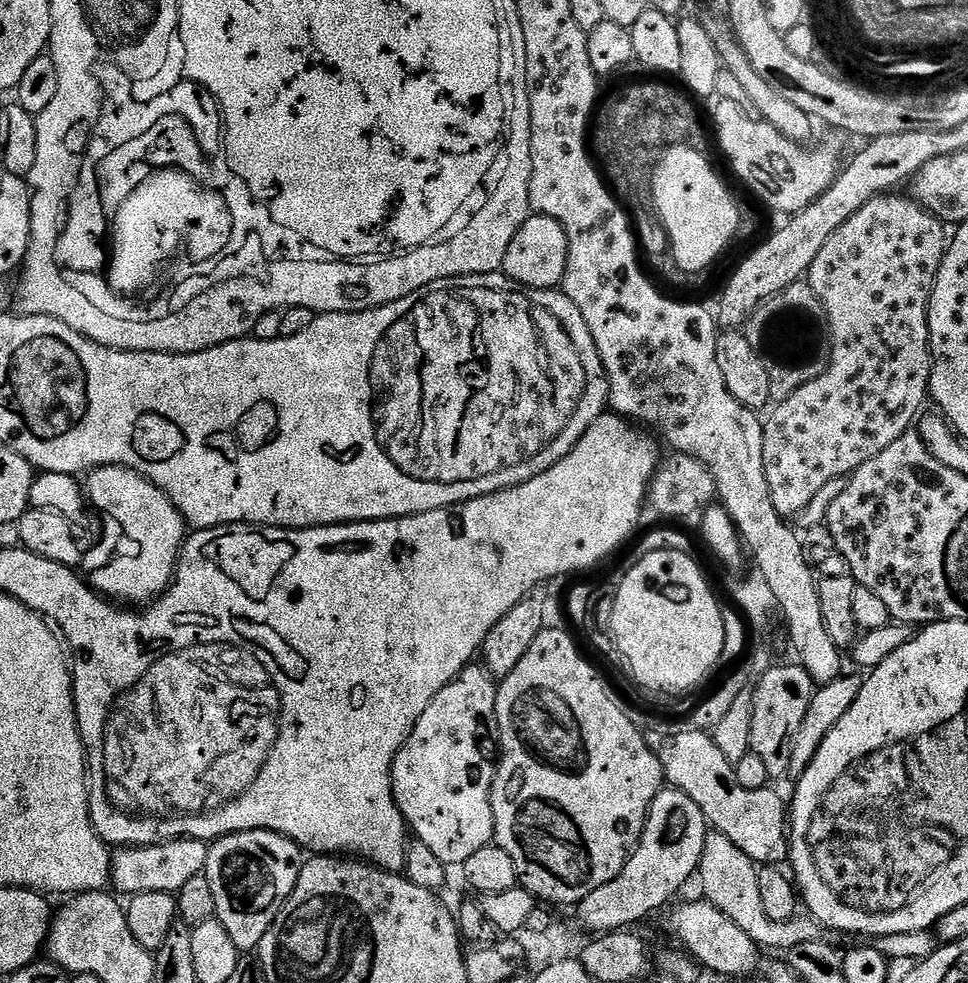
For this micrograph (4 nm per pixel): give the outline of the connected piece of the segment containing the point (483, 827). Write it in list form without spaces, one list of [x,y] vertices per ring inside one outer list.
[[[473,662],[462,669],[445,688],[438,690],[438,698],[426,706],[426,714],[418,718],[414,734],[406,738],[392,763],[392,793],[398,810],[404,815],[405,824],[411,835],[446,866],[462,866],[466,858],[489,847],[496,839],[492,787],[496,777],[500,735],[496,717],[497,687],[497,681],[479,663]]]

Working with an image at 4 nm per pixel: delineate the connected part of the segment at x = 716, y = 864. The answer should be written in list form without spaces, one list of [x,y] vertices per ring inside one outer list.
[[[709,830],[706,834],[706,846],[702,850],[702,858],[698,869],[698,881],[704,887],[703,899],[713,904],[730,922],[735,922],[744,933],[750,934],[750,938],[761,949],[781,948],[787,950],[794,946],[802,946],[802,942],[814,942],[821,939],[822,928],[811,916],[807,914],[797,915],[790,922],[774,922],[772,918],[766,918],[766,909],[762,907],[762,897],[758,891],[758,865],[726,834]]]

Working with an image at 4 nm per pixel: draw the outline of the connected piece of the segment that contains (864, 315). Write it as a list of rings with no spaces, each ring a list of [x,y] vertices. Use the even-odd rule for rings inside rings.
[[[900,194],[876,196],[870,202],[866,202],[866,206],[862,206],[862,210],[858,210],[858,214],[854,214],[854,218],[846,218],[846,222],[842,222],[842,226],[838,226],[838,230],[834,230],[834,234],[830,234],[826,246],[822,246],[818,258],[814,258],[814,262],[806,273],[806,283],[812,287],[814,294],[818,294],[824,307],[826,332],[830,337],[830,355],[827,357],[826,367],[822,375],[814,378],[809,384],[803,384],[798,390],[794,390],[794,394],[790,394],[788,400],[779,401],[775,405],[776,409],[773,407],[767,413],[769,416],[766,416],[764,420],[762,458],[766,466],[766,482],[770,482],[774,510],[778,510],[778,514],[785,518],[799,517],[805,512],[810,506],[814,494],[818,494],[818,490],[822,490],[822,486],[826,486],[826,482],[844,480],[852,473],[857,472],[866,462],[870,462],[870,458],[882,454],[882,450],[886,450],[886,446],[898,442],[898,438],[909,435],[911,428],[908,427],[911,424],[913,427],[917,423],[922,412],[920,407],[923,406],[924,400],[926,404],[929,399],[928,383],[932,373],[932,349],[928,346],[930,338],[928,311],[930,310],[934,282],[938,278],[938,270],[944,261],[946,251],[944,231],[946,228],[938,217],[920,205],[919,200],[909,198],[907,195],[905,195],[906,197],[896,195]]]

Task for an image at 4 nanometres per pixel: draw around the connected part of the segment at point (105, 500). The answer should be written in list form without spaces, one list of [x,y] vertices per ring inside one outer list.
[[[94,468],[87,473],[86,480],[86,496],[91,507],[93,504],[105,516],[104,537],[100,545],[83,557],[82,568],[85,568],[83,571],[88,583],[101,596],[124,606],[144,606],[155,601],[167,592],[176,575],[176,564],[180,561],[180,552],[186,539],[183,514],[161,488],[129,468]]]

